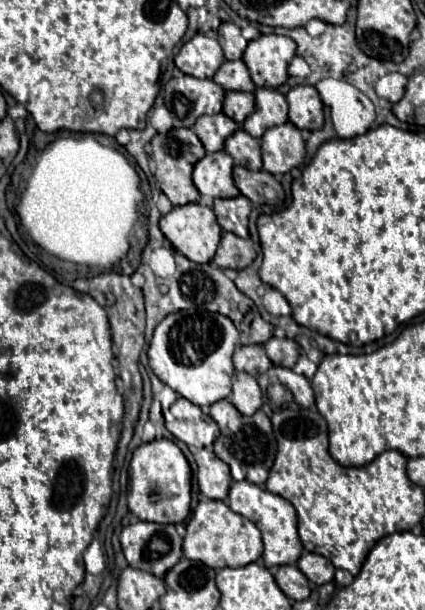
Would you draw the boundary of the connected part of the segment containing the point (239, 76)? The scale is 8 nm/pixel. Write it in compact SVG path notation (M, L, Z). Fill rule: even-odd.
M225 61L213 75L213 81L217 81L225 91L255 91L249 69L243 61Z

